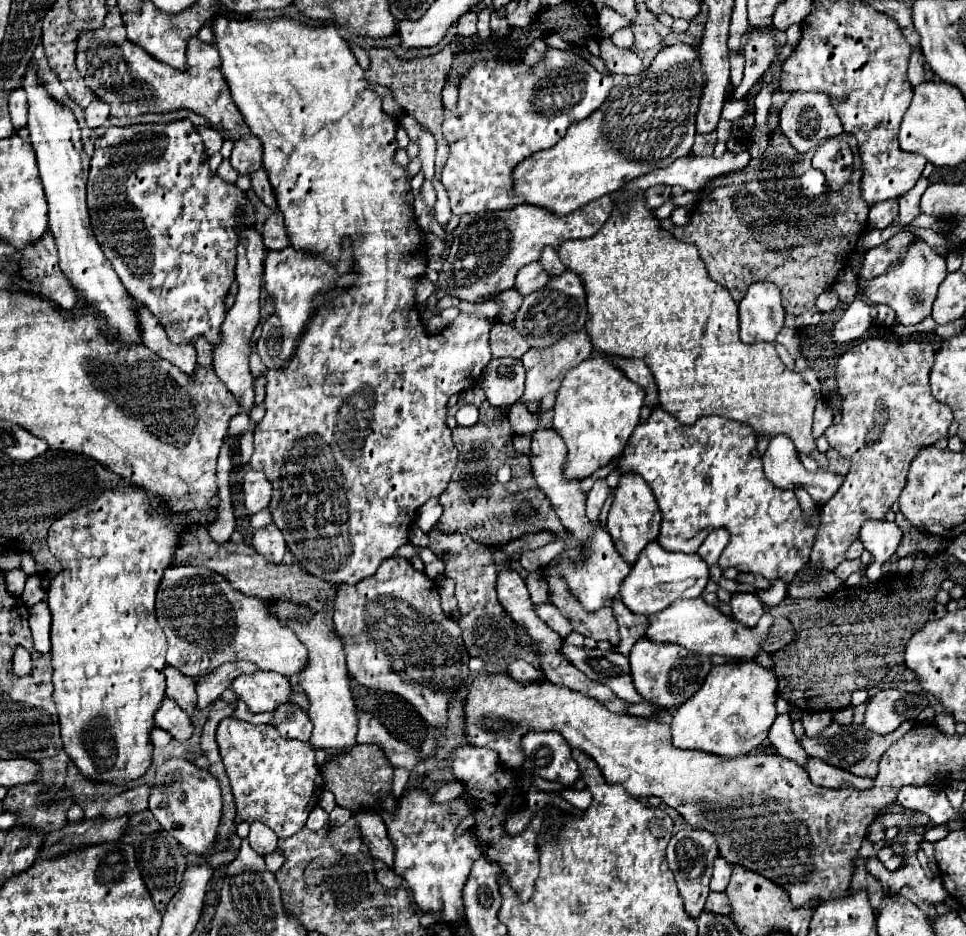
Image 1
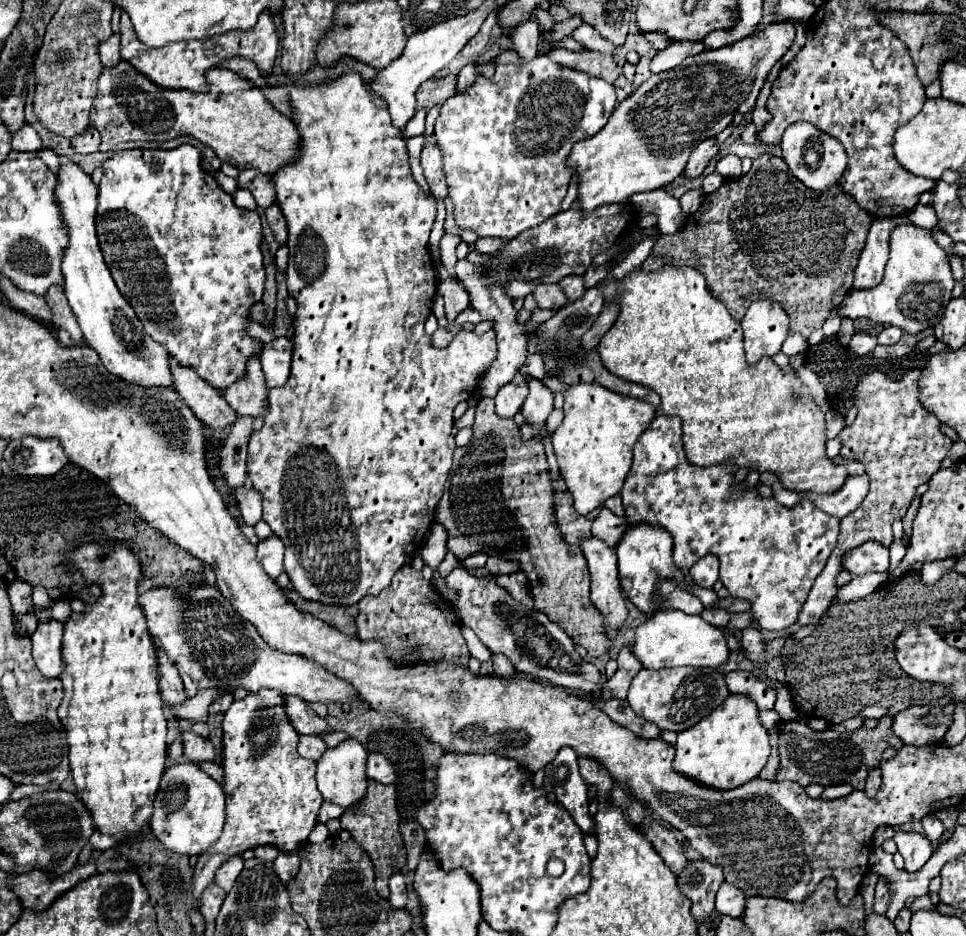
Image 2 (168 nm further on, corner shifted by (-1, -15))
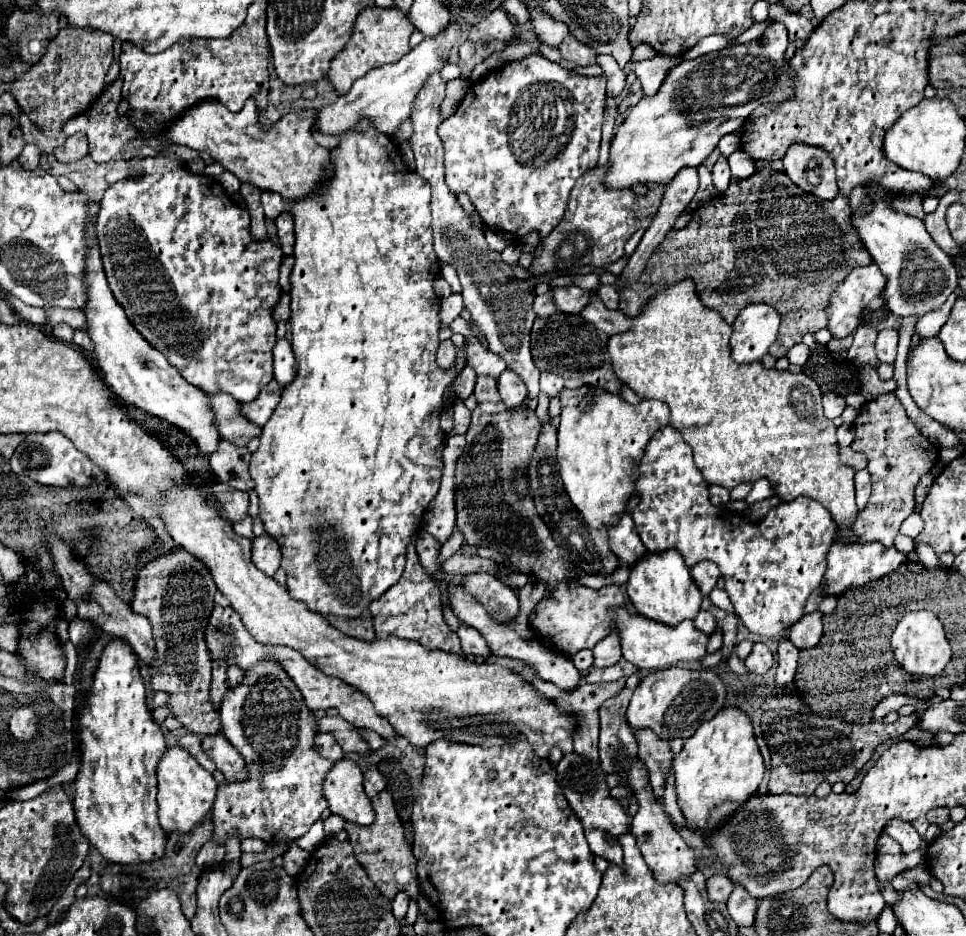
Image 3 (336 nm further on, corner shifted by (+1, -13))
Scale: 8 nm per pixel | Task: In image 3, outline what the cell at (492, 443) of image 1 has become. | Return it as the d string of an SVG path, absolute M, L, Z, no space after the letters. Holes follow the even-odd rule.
M477 378L475 384L477 408L473 410L473 422L467 430L467 446L463 456L455 464L455 510L457 528L461 530L469 546L495 548L507 560L503 562L513 572L535 574L547 584L547 594L561 582L577 584L573 576L577 566L563 556L563 548L553 540L549 528L535 510L531 494L515 492L515 474L525 474L531 462L531 454L537 446L541 424L533 410L525 404L507 408L497 394L495 378Z

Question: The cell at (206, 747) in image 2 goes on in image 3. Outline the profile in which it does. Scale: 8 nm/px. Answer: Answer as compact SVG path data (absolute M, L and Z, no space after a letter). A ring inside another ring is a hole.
M213 734L209 738L203 738L201 748L215 762L217 770L221 770L225 774L225 778L229 782L247 778L245 762L243 762L241 754L225 740L223 734Z

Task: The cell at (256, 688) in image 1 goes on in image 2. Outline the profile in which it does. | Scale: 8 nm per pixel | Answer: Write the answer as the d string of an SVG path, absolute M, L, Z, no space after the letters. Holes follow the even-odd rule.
M287 696L287 714L291 716L291 722L295 726L295 730L299 734L309 734L309 736L319 736L319 734L327 734L331 732L331 726L319 718L305 700L297 698L297 696Z

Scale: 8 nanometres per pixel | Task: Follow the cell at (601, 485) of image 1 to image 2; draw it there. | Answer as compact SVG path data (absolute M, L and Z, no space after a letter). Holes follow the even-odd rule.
M601 508L599 518L593 522L593 536L603 540L607 546L615 548L623 534L627 532L627 528L629 528L627 518L615 516L609 508Z

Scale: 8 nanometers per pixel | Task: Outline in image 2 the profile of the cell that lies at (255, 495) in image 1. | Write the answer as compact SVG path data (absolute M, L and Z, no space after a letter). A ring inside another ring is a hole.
M237 488L235 490L235 498L239 504L239 512L245 520L245 524L255 526L261 518L261 500L259 500L259 492L255 492L253 488Z

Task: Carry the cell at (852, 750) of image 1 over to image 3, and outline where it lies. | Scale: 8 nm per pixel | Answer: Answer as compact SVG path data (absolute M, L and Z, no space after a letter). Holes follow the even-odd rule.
M767 710L761 718L763 736L771 750L771 794L801 794L811 796L821 782L845 782L849 784L859 776L865 762L873 756L881 742L901 738L909 728L917 724L917 716L899 716L893 724L869 722L847 724L841 718L819 718L815 714L801 714L791 710Z

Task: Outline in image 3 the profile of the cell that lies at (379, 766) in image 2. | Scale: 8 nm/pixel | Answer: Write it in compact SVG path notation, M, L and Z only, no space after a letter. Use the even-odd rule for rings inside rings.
M371 766L369 770L365 770L365 792L369 798L373 798L377 792L381 792L385 788L385 778L383 774Z

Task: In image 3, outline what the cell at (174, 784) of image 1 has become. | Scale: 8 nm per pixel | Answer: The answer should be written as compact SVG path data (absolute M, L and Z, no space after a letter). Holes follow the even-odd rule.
M179 744L169 746L157 766L157 780L159 780L159 824L167 834L173 832L191 832L197 828L213 810L215 796L217 796L217 782L211 772L199 766L199 762Z

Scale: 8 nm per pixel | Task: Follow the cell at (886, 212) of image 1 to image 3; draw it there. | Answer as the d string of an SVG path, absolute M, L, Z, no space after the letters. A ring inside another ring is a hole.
M877 264L853 268L849 272L849 276L843 280L843 284L837 288L837 292L831 296L831 302L829 302L829 324L827 324L827 328L831 330L831 334L837 338L853 334L853 330L861 324L865 310L879 310L883 306L883 302L879 298L883 286L885 286L885 276L881 274Z

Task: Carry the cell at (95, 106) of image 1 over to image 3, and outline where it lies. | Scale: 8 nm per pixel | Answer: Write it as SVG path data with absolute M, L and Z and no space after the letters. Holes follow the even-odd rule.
M73 134L69 138L65 138L57 148L55 148L55 156L61 162L77 162L81 158L85 158L89 154L89 144L85 134Z

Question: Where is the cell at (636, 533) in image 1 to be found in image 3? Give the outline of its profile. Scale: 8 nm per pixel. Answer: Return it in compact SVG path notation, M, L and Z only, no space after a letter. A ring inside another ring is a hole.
M673 548L663 552L647 552L635 564L631 564L627 594L641 616L657 622L665 622L665 624L679 624L681 620L687 620L687 618L693 620L703 600L703 594L693 582L689 566L685 566L685 560L679 554L679 550L673 550Z

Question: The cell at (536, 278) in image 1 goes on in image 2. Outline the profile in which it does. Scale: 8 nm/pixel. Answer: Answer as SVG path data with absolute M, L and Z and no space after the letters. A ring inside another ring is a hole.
M539 284L533 296L537 298L539 308L547 308L547 310L559 310L569 302L565 292L559 288L559 284Z

